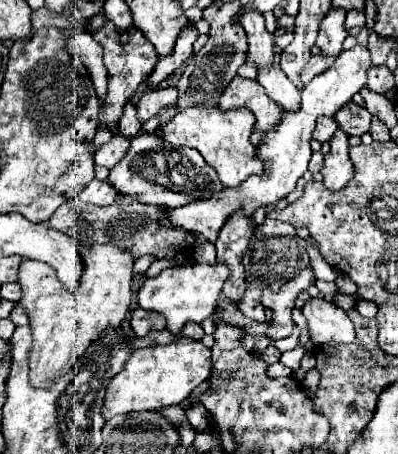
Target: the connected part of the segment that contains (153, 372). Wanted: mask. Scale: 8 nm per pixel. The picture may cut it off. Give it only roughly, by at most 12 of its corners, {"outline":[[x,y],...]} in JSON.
{"outline":[[178,338],[130,354],[102,418],[182,404],[212,370]]}

